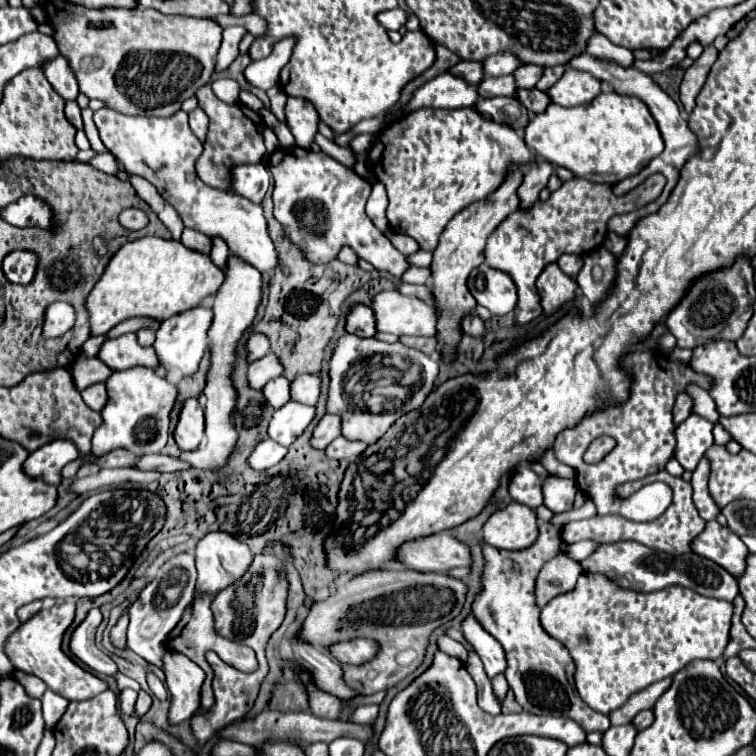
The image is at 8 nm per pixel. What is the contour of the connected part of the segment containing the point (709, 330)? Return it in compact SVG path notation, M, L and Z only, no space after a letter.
M738 258L738 262L730 270L720 270L708 274L690 288L684 300L670 312L668 330L676 336L678 348L696 348L710 340L738 340L748 320L752 318L754 304L754 268L748 258Z

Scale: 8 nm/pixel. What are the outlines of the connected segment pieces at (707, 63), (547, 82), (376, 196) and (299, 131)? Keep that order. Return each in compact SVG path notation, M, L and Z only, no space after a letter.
M710 44L704 48L702 56L686 70L684 74L684 80L680 84L680 102L684 104L684 108L694 108L694 100L698 96L698 92L702 90L706 78L708 78L708 72L712 68L712 64L716 62L718 58L718 50Z
M548 66L548 68L544 68L544 74L542 74L536 88L540 88L540 90L552 88L562 78L562 74L564 74L564 66Z
M380 182L372 184L372 194L368 198L366 204L366 214L372 218L374 226L382 232L388 230L388 220L386 220L386 206L388 206L388 198L386 198L386 190Z
M288 96L286 120L288 120L290 132L296 138L296 144L300 148L310 148L310 144L314 142L314 134L318 132L318 112L316 112L316 108L308 100Z

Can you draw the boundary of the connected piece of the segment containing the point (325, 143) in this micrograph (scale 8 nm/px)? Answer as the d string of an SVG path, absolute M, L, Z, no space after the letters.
M320 133L316 134L315 142L319 145L321 151L328 154L341 164L344 164L348 168L352 169L352 166L354 166L357 162L355 154L351 148L342 148L341 146L333 143L333 141L325 138Z

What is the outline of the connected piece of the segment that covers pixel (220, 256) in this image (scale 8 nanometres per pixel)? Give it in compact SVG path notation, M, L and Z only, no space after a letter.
M210 238L212 240L212 250L210 250L210 258L216 262L216 266L222 270L222 262L228 258L230 250L228 250L228 244L222 240L222 238Z

